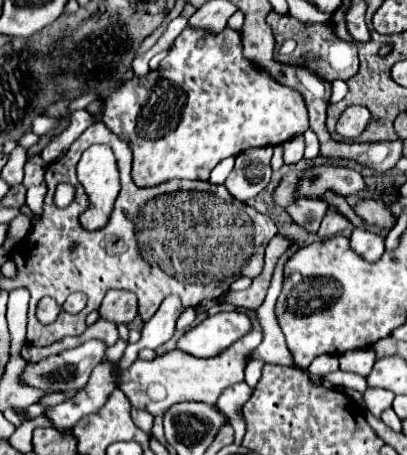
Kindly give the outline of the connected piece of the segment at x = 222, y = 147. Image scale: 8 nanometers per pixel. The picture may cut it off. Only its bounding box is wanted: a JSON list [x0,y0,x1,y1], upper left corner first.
[99,26,309,188]

